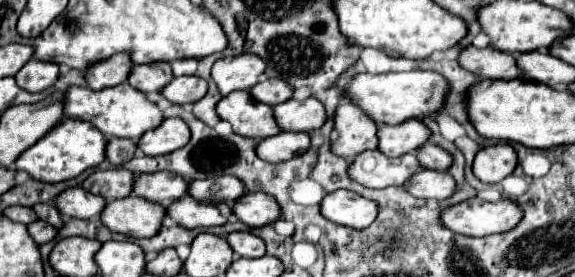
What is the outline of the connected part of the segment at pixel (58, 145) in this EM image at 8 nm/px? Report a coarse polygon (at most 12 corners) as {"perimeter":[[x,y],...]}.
{"perimeter":[[64,118],[18,156],[34,180],[76,178],[104,160],[106,138]]}

